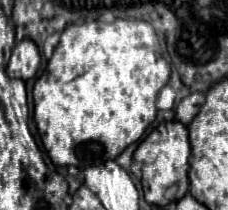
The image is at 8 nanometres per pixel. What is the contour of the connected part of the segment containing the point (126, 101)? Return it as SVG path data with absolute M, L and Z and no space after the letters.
M117 18L115 22L107 24L107 22L99 22L99 20L91 20L91 22L83 22L83 24L71 24L67 26L63 32L61 32L61 40L45 68L45 72L37 78L35 86L33 86L33 118L35 118L35 124L37 124L37 132L39 132L39 138L49 154L49 158L53 160L53 164L57 166L77 166L77 168L87 168L87 166L95 166L99 162L105 162L105 160L115 160L129 144L137 142L145 130L149 128L149 124L155 120L155 114L157 114L157 106L155 106L155 100L157 100L157 94L159 90L169 82L169 74L171 74L171 68L169 64L165 62L165 58L161 56L161 48L159 48L159 38L153 30L153 26L145 20L133 20L133 18Z

